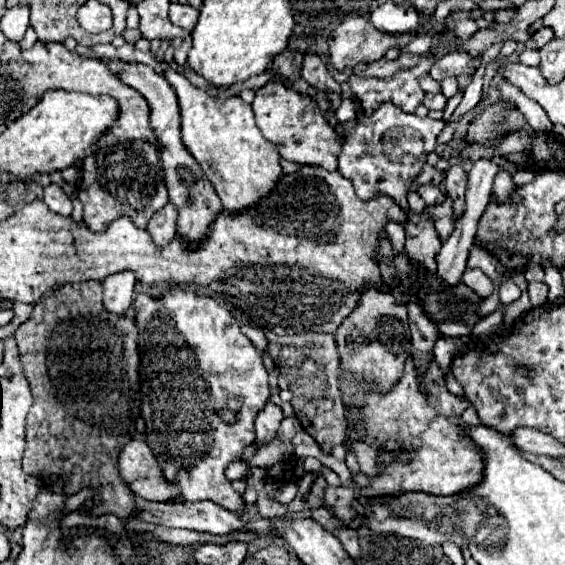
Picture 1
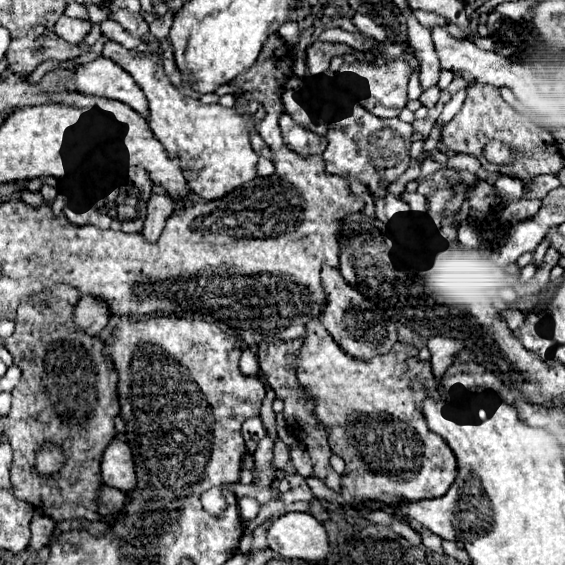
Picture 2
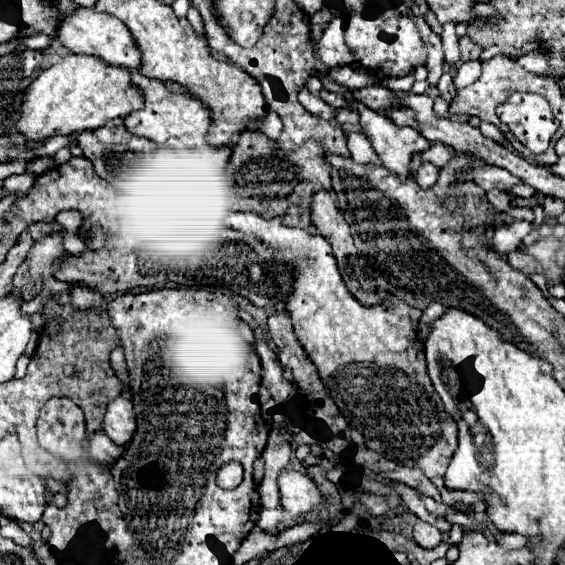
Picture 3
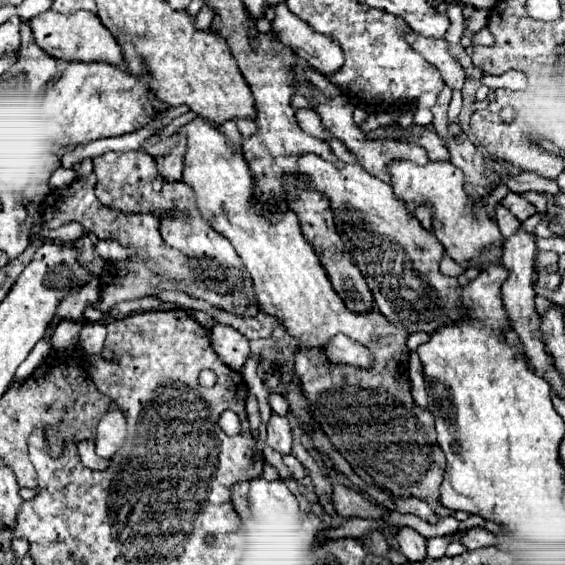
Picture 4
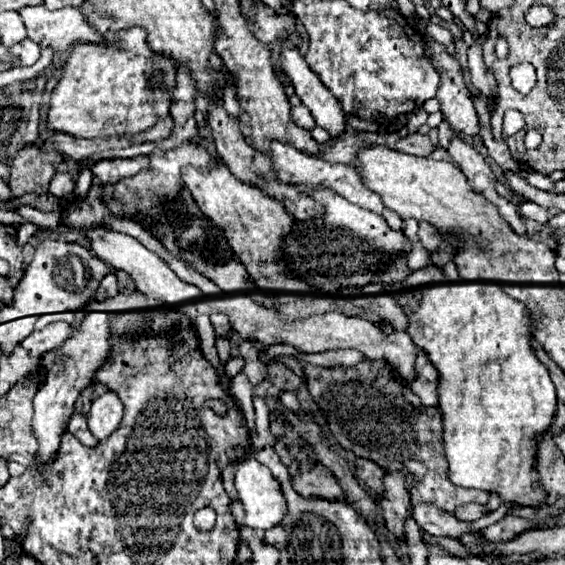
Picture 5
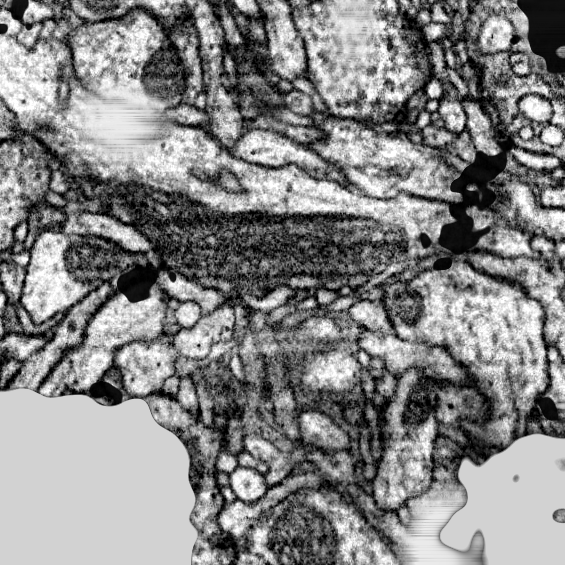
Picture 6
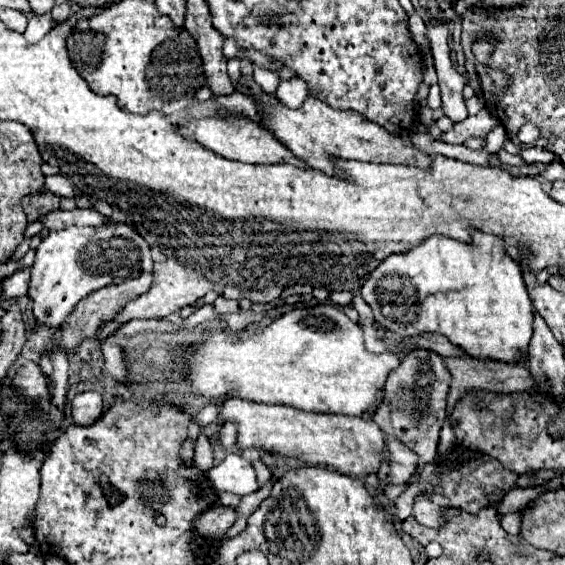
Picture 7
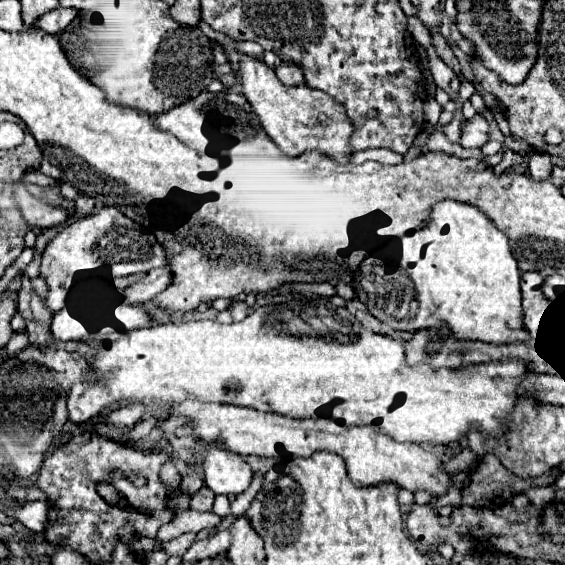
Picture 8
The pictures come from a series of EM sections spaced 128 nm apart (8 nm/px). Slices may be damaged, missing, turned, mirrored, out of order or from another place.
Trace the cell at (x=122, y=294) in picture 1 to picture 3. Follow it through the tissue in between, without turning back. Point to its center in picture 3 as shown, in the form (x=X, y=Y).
(x=83, y=296)

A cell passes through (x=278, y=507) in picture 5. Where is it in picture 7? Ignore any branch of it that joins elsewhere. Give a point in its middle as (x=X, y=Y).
(x=235, y=475)

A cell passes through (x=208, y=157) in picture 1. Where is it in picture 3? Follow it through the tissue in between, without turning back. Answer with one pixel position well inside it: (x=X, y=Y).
(x=171, y=50)

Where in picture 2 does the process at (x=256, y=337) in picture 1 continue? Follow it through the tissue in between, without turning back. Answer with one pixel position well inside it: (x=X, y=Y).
(x=248, y=365)

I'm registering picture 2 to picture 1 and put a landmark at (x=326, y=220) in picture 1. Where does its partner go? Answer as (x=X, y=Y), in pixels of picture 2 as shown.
(x=311, y=227)

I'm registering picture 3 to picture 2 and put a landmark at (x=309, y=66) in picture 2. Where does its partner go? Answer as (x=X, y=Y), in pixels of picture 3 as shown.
(x=322, y=34)

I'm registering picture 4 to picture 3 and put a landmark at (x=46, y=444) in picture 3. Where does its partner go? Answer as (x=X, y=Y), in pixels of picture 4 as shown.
(x=40, y=463)

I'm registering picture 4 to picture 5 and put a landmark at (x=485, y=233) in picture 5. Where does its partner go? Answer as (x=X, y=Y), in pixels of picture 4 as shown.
(x=484, y=223)

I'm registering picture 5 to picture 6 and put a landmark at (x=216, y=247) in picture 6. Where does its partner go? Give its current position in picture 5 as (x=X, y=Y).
(x=218, y=263)

